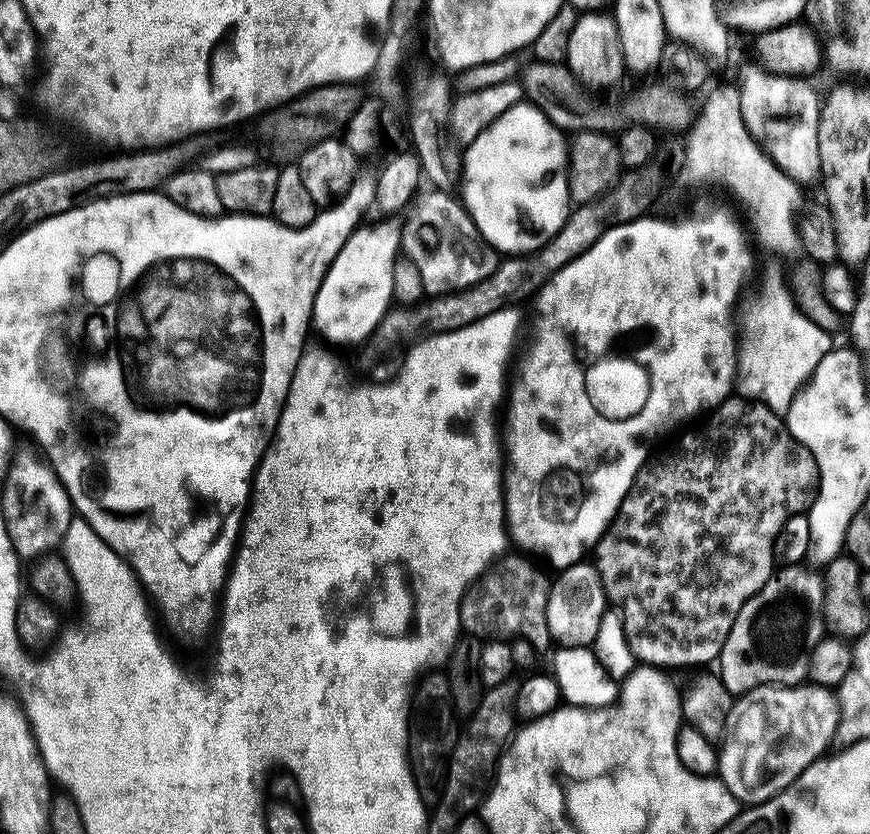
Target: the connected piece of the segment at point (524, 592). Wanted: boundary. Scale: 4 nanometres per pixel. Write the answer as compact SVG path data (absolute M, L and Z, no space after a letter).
M503 557L485 572L464 596L464 600L460 604L460 625L467 635L482 640L522 638L526 639L530 645L533 644L534 640L538 640L538 634L540 634L540 638L551 638L546 622L546 604L549 600L551 579L538 567L528 562L527 557L521 557Z

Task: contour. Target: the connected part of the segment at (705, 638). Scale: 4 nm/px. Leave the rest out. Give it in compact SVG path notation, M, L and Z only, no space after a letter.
M729 398L704 422L701 428L686 433L669 452L664 452L661 456L653 455L640 469L632 489L626 494L618 514L613 518L612 525L605 530L603 538L596 543L594 549L594 563L602 578L604 592L624 619L630 650L641 665L655 666L661 670L680 668L683 664L708 664L711 660L712 663L719 661L722 646L730 634L730 626L734 626L734 618L738 618L738 610L742 610L745 602L754 594L758 594L758 590L762 590L762 586L766 586L768 579L774 575L772 547L778 538L778 530L782 530L786 518L807 513L816 498L818 487L814 458L810 450L806 450L806 446L802 446L788 433L787 423L782 419L781 413L772 412L765 404L754 400Z

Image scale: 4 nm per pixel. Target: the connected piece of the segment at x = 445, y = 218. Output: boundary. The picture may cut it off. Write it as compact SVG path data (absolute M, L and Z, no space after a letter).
M426 192L417 195L407 213L408 221L402 224L402 252L414 262L414 266L418 266L425 293L461 291L490 278L498 265L498 253L484 242L463 203L446 192Z

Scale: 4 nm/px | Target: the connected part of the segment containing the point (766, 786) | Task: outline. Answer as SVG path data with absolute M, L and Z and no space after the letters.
M811 682L790 688L783 688L780 684L758 686L733 703L724 739L718 744L718 779L741 805L751 806L766 802L782 789L789 788L802 774L802 770L806 770L831 749L828 747L836 740L839 721L840 701L833 689Z

